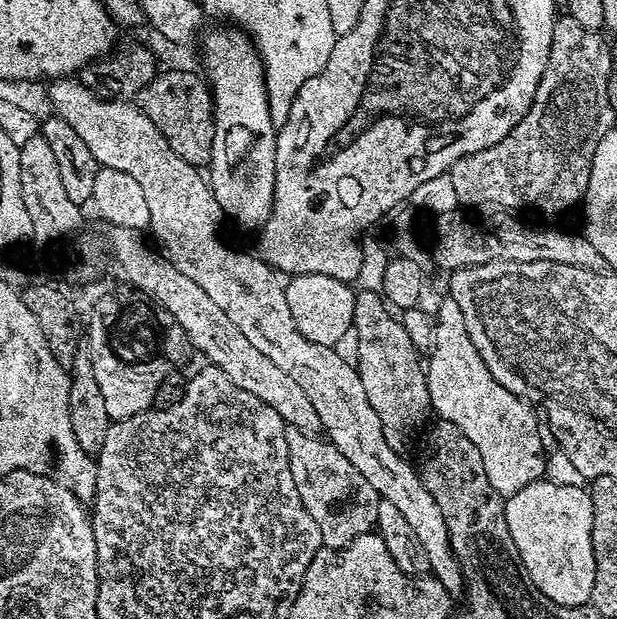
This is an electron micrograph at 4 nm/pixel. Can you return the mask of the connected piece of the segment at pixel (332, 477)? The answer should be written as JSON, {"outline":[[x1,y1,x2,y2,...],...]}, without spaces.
{"outline":[[288,426,285,438,289,444,289,468,293,468,293,484,297,484,297,496,305,504,305,512,313,516,317,528,321,528,324,547,328,550,345,548,354,538,365,536,376,529,379,494,355,473,353,464,337,452,331,442,314,434,306,434]]}

